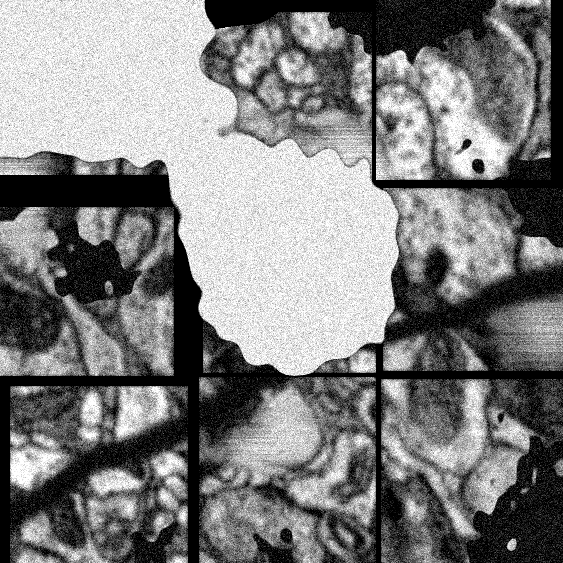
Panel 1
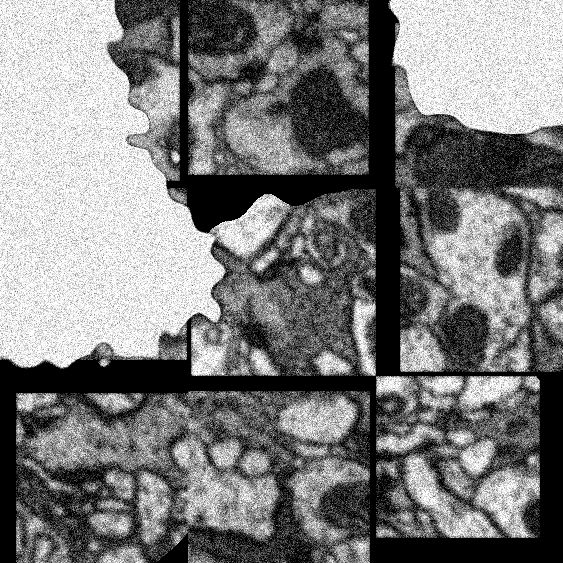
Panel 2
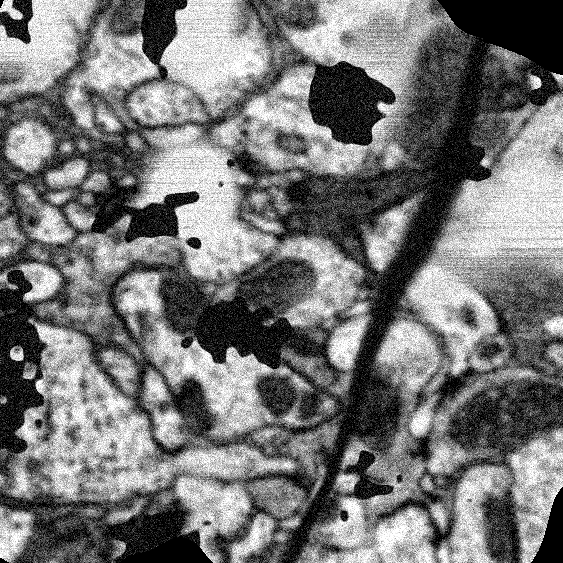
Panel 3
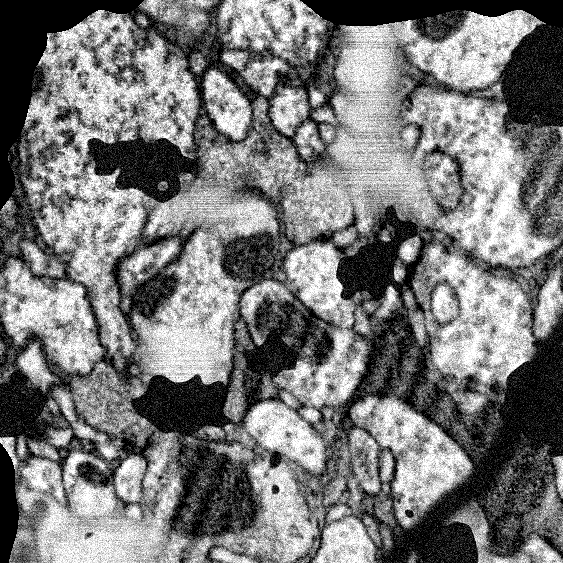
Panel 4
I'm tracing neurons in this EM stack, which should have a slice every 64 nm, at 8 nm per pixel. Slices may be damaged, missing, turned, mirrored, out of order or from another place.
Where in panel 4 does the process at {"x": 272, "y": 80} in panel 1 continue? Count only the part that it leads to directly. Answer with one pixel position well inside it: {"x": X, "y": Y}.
{"x": 311, "y": 148}

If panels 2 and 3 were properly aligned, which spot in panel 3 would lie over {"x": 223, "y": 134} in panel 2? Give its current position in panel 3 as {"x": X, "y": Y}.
{"x": 422, "y": 329}

